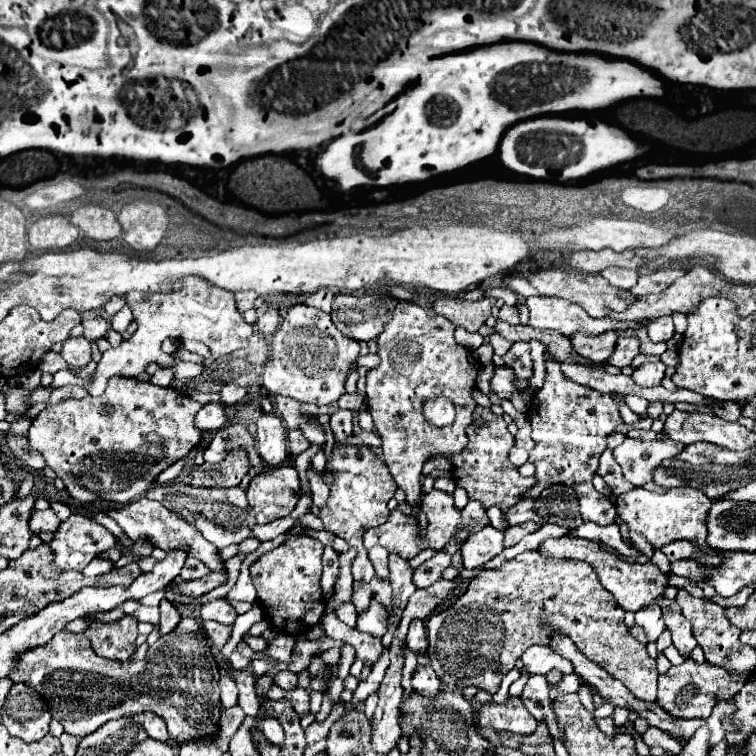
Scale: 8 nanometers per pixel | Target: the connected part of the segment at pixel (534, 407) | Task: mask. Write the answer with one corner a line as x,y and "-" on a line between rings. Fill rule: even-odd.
546,361
546,379
544,387
538,391
538,397
534,395
530,409
528,409
528,419
532,423
532,439
536,447
530,451
530,463
536,467
536,479
538,483
528,491
526,497
536,497
540,495
546,487
552,483
552,473
556,473
556,465
560,473
568,473
574,483
576,477
584,479
588,473
596,469
596,461
600,459
602,451
606,449
606,437
616,431
616,427
622,423
619,406
612,401
610,395
602,395
590,387
572,383
566,379
558,363
-
568,465
580,467
576,471
568,471

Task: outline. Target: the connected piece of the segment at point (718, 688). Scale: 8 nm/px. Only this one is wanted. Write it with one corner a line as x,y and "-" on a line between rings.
686,659
678,667
670,667
668,673
658,677
658,697
656,703
672,717
676,719
708,719
714,705
720,701
726,701
742,689
742,685
748,681
746,677
734,677
732,673
726,673
724,669
712,665
708,661
701,664
692,663

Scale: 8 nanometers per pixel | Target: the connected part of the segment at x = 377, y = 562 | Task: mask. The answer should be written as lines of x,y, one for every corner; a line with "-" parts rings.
374,547
370,549
370,561
374,563
374,569
376,569
376,577
386,581
390,571
388,571
388,551
384,547

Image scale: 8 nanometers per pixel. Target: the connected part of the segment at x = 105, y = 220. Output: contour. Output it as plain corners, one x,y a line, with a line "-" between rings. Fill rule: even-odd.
84,205
72,213
70,221
94,241
110,241
120,235
116,215
102,205

